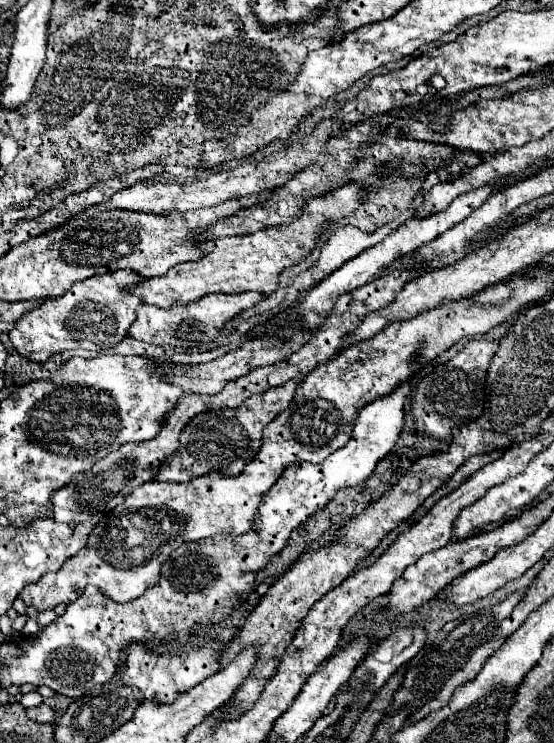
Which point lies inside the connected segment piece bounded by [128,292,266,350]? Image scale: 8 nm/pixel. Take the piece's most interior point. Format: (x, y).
(187, 326)

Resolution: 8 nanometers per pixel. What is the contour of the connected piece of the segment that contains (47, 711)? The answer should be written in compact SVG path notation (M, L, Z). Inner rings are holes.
M40 704L36 708L28 708L26 714L34 722L42 722L42 724L54 724L56 722L56 714L54 714L54 710L48 704Z

